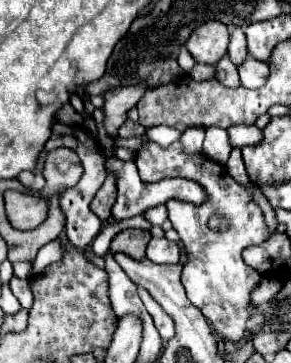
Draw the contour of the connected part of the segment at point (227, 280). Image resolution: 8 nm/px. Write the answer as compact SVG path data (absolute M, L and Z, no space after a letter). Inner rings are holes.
M148 142L134 160L138 164L143 182L157 182L165 177L179 176L198 182L206 190L208 202L200 206L178 200L166 202L168 218L188 252L188 262L184 264L182 272L182 284L186 288L188 300L206 316L206 320L210 320L212 328L222 340L242 340L246 334L246 322L254 310L250 294L262 282L262 274L244 264L242 250L252 244L262 244L270 236L270 230L266 228L262 218L262 210L252 202L248 190L228 176L222 164L216 164L202 154L184 154L180 142L174 142L168 148L160 148L158 144ZM210 216L222 216L228 228L218 232L210 230Z

